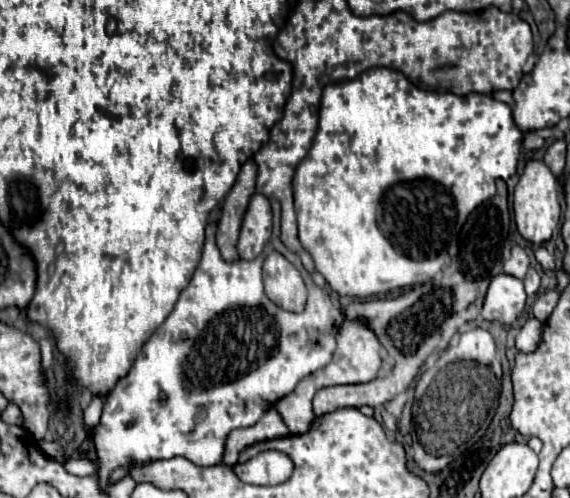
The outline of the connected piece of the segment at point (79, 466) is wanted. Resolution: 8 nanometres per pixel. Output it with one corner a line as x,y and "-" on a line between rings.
68,458
66,468
70,468
70,472
74,472
76,476
88,476
100,470
100,462
88,458

